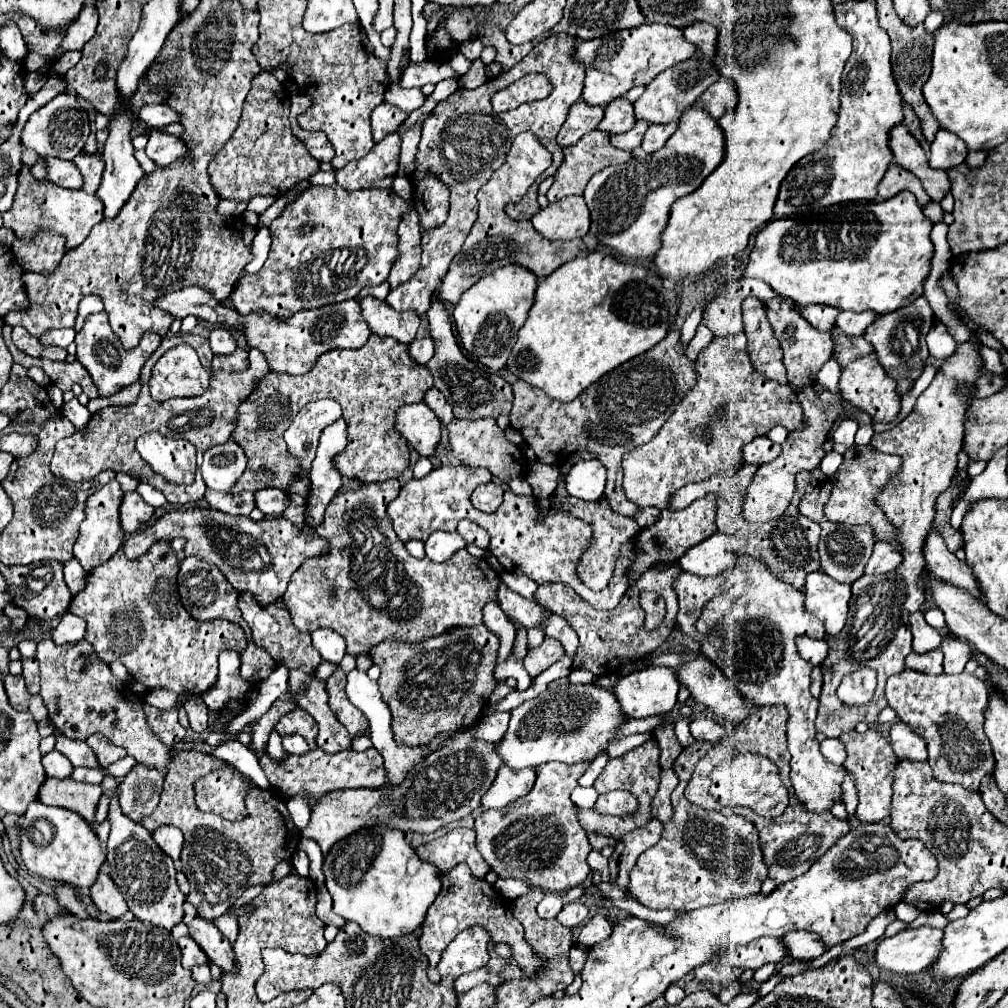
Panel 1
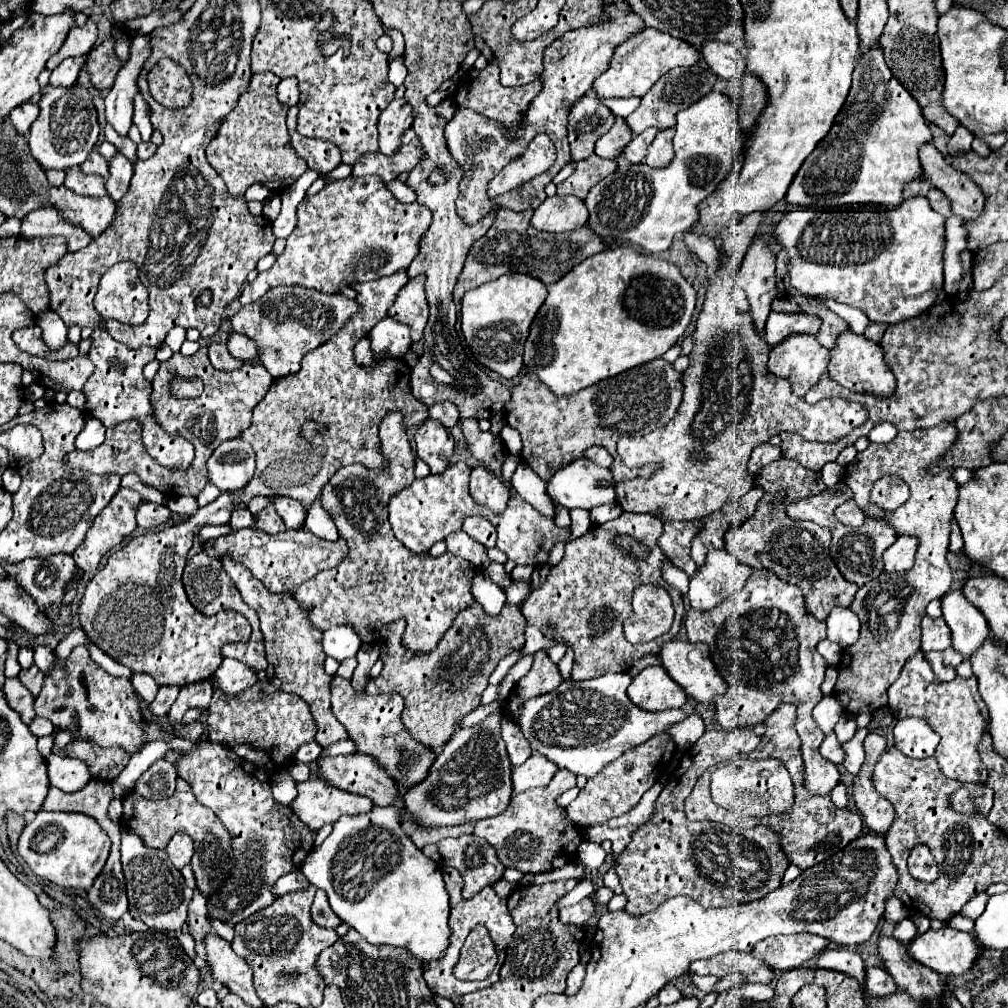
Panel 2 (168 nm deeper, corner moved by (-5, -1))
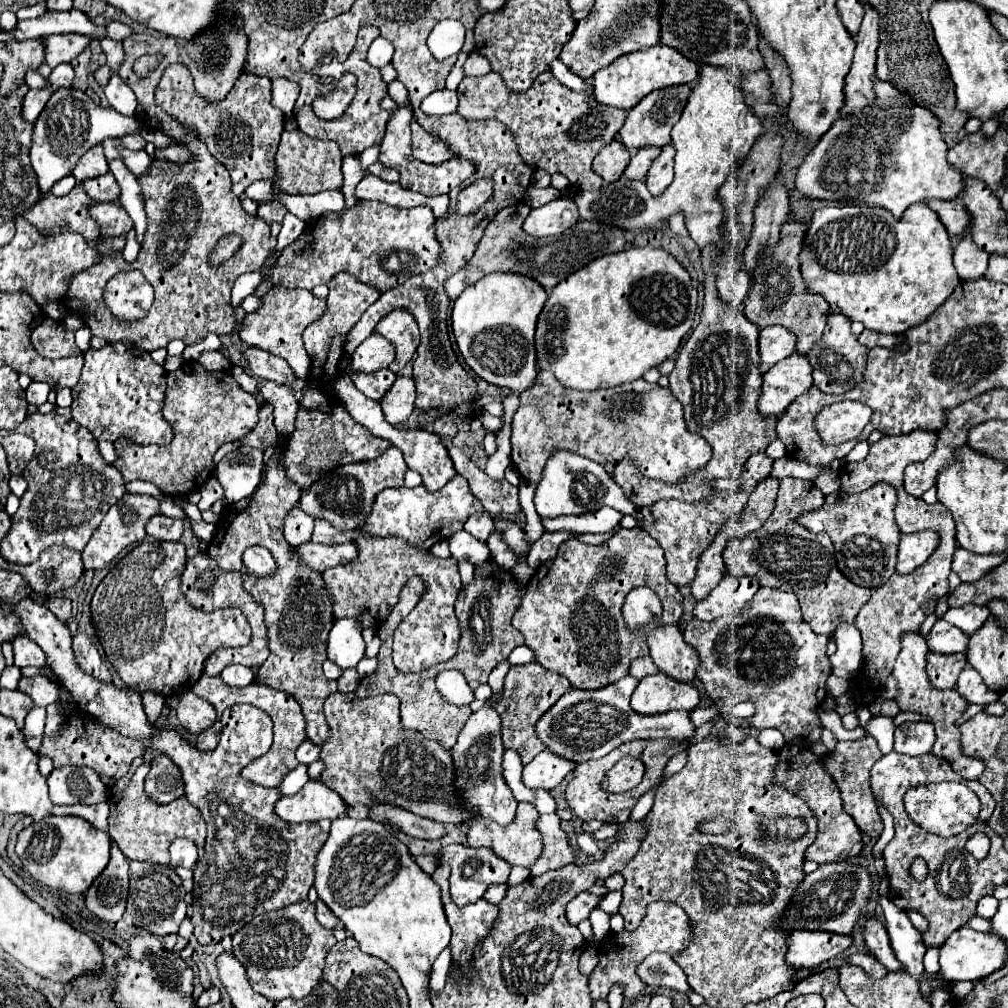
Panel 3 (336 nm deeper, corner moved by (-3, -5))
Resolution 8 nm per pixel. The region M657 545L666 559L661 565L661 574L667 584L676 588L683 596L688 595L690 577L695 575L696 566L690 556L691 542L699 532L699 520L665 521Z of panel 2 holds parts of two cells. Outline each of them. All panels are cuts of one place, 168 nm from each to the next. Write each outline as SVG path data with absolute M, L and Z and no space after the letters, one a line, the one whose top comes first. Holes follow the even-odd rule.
M662 519L664 529L657 545L661 547L666 559L672 560L675 566L681 568L690 577L695 575L696 566L690 556L691 542L699 532L699 520L695 521L665 521Z
M664 559L661 565L661 574L667 584L676 588L683 596L688 595L690 576L675 566L672 560Z

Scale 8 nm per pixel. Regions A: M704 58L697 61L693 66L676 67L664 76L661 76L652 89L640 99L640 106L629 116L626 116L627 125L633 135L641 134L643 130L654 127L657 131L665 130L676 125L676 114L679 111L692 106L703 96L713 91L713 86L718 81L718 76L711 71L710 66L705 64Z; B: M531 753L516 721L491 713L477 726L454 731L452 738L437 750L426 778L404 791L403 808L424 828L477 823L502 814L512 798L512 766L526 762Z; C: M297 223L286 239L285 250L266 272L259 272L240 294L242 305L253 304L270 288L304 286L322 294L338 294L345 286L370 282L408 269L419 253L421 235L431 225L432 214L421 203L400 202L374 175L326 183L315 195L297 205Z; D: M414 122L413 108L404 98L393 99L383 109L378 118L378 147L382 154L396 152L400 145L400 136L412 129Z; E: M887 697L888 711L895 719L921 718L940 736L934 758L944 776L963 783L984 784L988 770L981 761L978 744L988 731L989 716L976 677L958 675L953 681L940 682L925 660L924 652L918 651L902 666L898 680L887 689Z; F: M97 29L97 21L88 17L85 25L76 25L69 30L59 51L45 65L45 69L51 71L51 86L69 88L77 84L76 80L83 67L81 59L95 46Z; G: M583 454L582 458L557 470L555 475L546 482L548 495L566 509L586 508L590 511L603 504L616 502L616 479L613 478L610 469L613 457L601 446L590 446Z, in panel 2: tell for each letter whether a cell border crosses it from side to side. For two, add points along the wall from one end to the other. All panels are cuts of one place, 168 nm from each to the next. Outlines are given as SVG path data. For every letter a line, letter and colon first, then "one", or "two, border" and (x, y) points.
A: one
B: two, border (503, 715), (499, 719), (499, 734), (512, 765)
C: one
D: one
E: one
F: two, border (81, 58), (77, 56), (67, 57), (51, 71)
G: two, border (582, 457), (596, 463), (609, 469)

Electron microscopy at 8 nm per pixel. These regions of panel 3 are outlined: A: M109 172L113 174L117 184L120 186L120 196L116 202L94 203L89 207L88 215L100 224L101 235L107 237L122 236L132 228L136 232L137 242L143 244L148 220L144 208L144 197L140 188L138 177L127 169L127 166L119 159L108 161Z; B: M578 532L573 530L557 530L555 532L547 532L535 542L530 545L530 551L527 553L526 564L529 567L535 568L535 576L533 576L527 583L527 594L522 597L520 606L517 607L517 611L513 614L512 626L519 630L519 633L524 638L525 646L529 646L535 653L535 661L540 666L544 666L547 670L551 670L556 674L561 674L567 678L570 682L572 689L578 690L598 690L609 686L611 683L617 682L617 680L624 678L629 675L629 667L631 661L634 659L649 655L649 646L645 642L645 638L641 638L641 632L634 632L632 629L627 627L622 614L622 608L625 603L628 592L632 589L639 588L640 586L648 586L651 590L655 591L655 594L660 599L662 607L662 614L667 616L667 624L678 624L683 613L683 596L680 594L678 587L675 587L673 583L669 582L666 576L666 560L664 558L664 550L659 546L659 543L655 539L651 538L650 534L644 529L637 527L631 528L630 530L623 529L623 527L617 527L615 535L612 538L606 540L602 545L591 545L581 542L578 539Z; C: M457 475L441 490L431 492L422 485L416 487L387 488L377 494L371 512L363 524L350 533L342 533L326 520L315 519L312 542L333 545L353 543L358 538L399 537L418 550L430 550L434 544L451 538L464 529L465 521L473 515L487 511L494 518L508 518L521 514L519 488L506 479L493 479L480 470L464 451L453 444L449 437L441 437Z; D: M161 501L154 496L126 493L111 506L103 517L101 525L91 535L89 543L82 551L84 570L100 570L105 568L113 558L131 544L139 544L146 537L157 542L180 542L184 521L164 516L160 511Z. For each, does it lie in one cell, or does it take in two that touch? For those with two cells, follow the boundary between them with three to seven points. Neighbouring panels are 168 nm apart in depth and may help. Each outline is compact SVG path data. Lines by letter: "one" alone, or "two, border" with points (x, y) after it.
A: two, border (118, 201), (129, 216), (134, 227)
B: two, border (577, 539), (565, 540), (556, 549), (555, 554), (536, 569)
C: two, border (457, 474), (466, 481), (470, 491), (480, 501), (484, 510)
D: two, border (161, 513), (155, 514), (145, 524), (145, 532), (148, 536)

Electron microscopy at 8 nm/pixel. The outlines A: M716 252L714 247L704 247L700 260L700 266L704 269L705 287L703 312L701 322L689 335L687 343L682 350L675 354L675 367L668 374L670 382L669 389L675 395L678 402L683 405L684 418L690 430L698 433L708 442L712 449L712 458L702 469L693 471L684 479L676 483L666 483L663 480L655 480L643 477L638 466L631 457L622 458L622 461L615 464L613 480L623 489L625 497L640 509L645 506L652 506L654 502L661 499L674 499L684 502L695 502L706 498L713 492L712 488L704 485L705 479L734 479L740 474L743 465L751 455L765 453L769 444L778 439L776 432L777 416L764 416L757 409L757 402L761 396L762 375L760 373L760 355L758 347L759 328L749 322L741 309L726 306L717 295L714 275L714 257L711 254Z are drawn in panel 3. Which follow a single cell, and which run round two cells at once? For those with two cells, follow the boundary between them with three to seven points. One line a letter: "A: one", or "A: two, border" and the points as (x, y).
A: one

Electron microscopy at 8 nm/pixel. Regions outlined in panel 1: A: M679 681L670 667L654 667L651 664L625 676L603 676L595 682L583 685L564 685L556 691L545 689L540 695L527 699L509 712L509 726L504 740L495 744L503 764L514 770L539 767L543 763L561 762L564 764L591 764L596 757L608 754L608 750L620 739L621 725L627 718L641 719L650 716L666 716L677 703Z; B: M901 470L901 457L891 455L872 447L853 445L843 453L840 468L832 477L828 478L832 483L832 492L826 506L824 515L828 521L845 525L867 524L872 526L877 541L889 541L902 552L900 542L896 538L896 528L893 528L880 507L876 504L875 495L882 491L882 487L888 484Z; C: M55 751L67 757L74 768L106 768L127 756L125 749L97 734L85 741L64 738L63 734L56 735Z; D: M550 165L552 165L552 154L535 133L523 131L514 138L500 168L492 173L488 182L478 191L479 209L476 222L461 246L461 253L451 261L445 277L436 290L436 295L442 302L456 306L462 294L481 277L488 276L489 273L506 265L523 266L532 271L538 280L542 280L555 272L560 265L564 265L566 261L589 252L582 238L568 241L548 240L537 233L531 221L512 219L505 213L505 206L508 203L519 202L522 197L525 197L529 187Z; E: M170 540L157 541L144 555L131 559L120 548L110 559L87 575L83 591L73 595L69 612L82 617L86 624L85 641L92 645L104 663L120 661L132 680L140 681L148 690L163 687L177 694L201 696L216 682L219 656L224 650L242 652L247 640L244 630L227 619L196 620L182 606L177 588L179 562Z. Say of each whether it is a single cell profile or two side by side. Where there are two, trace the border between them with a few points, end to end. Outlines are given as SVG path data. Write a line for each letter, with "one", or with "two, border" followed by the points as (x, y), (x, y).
A: two, border (595, 682), (597, 681), (601, 685), (610, 687), (613, 690), (621, 711), (627, 717)
B: one
C: two, border (85, 741), (92, 754), (100, 767)
D: one
E: one

